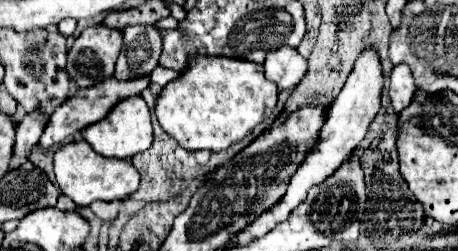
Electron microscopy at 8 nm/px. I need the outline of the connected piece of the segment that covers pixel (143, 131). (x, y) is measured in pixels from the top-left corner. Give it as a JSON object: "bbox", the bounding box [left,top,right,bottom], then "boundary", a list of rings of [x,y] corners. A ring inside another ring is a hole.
{"bbox":[82,96,154,160],"boundary":[[[142,96],[122,100],[116,104],[116,108],[100,122],[88,126],[82,130],[82,136],[86,142],[92,144],[92,148],[106,158],[120,158],[120,160],[130,160],[138,152],[144,152],[152,146],[154,142],[154,132],[152,132],[152,116],[150,110],[144,102]]]}

